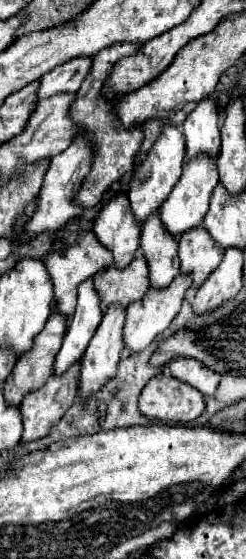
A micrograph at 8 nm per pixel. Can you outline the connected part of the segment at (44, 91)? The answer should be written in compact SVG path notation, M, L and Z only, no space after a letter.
M76 57L44 73L38 79L36 99L42 101L60 93L76 93L78 85L82 85L82 77L86 77L86 69L90 69L90 57Z

